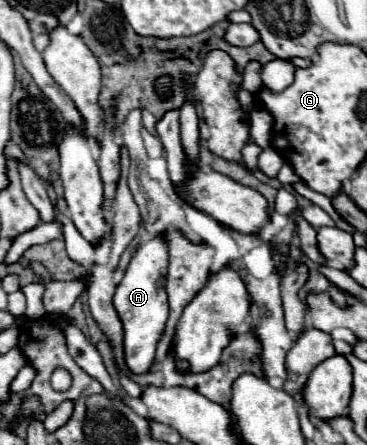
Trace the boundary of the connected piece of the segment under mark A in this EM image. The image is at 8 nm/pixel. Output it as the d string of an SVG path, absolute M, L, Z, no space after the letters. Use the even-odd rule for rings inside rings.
M157 235L135 251L113 295L113 307L123 323L125 363L131 373L147 373L151 369L155 347L157 341L161 339L161 329L165 329L165 321L169 315L169 305L165 305L165 289L161 289L161 285L165 285L165 265L167 265L165 241L161 235Z

